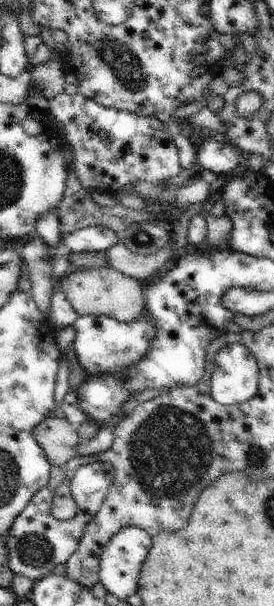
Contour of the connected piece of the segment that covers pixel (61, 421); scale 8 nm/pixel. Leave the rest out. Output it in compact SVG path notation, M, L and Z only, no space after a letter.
M46 417L33 432L36 442L44 449L52 466L63 466L66 460L78 456L77 448L82 440L77 425L66 418Z

